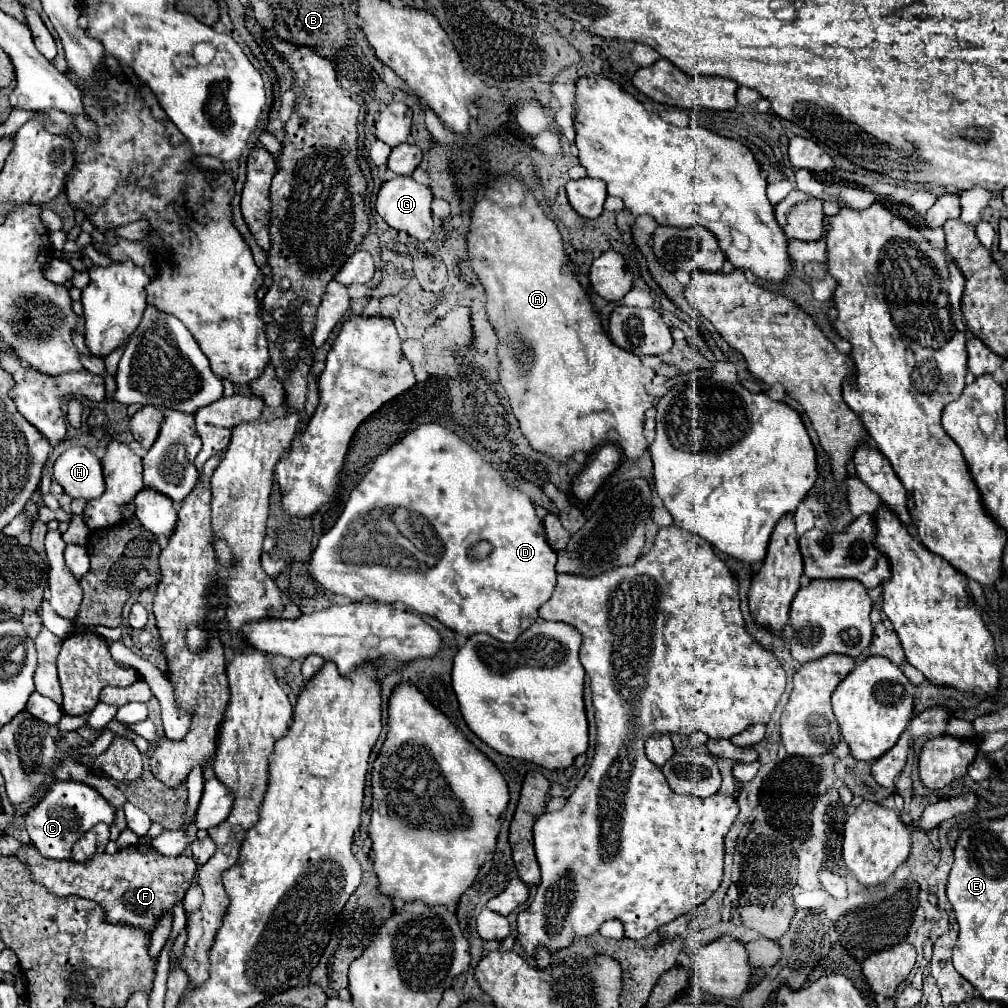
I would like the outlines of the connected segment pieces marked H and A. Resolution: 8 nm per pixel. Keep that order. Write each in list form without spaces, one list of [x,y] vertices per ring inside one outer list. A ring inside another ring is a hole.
[[[70,447],[64,451],[52,467],[52,477],[70,497],[98,499],[104,493],[102,463],[86,447]]]
[[[498,179],[498,181],[494,181],[490,185],[490,189],[482,189],[478,193],[476,207],[472,209],[472,225],[470,225],[470,231],[468,231],[466,239],[468,239],[468,253],[470,253],[470,263],[472,263],[470,267],[480,277],[480,281],[482,281],[482,285],[486,289],[486,297],[488,297],[486,311],[488,311],[488,317],[490,317],[490,321],[492,321],[496,333],[498,333],[498,339],[500,339],[500,345],[498,345],[498,355],[500,355],[500,381],[502,381],[502,387],[508,393],[512,411],[518,411],[520,429],[522,429],[524,437],[530,441],[530,445],[536,451],[542,451],[542,453],[554,457],[560,463],[566,463],[568,457],[572,457],[572,453],[576,449],[588,453],[588,451],[596,449],[602,443],[616,443],[628,459],[640,457],[646,451],[646,441],[644,441],[644,413],[654,403],[654,399],[646,393],[644,385],[648,381],[652,381],[652,377],[656,373],[654,373],[654,369],[644,367],[644,363],[640,361],[640,357],[636,357],[634,353],[628,353],[628,351],[620,349],[618,345],[614,345],[608,339],[608,335],[602,331],[598,313],[592,309],[592,303],[590,303],[588,293],[582,291],[578,279],[572,273],[562,273],[562,267],[568,263],[568,257],[566,257],[564,245],[562,245],[562,235],[558,233],[554,221],[550,217],[546,217],[546,213],[540,209],[540,205],[536,203],[532,191],[528,187],[524,187],[522,183],[518,183],[518,181],[506,181],[506,179]]]

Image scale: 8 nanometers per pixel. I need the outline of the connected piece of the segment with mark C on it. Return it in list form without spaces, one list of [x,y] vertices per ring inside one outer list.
[[[56,781],[54,785],[50,785],[44,799],[30,809],[26,817],[26,829],[34,847],[44,857],[64,861],[72,857],[74,843],[88,829],[92,829],[96,823],[112,825],[112,821],[114,821],[114,811],[98,791],[76,781]]]

